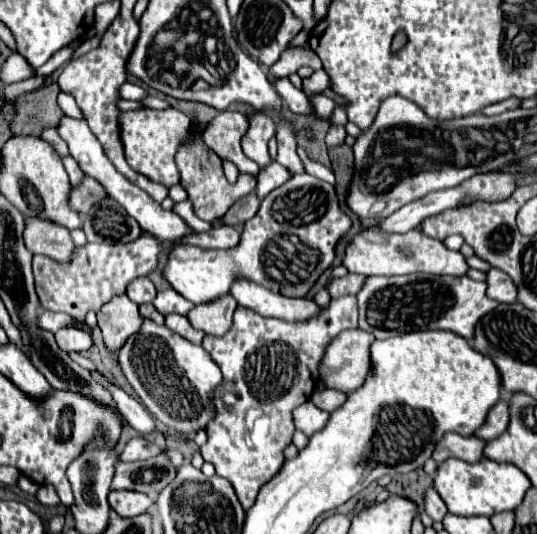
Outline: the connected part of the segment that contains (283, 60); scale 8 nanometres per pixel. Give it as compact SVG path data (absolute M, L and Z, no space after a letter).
M305 44L301 48L287 48L281 54L281 58L267 70L269 82L275 82L279 78L287 78L289 74L297 72L301 66L309 66L313 70L321 68L321 60L317 58L317 54L313 54L309 50L309 44Z

